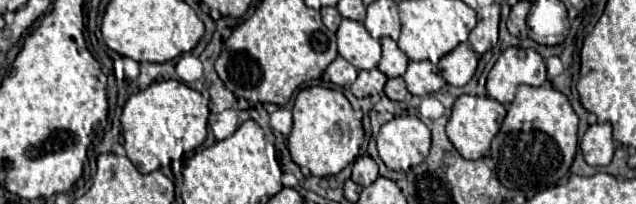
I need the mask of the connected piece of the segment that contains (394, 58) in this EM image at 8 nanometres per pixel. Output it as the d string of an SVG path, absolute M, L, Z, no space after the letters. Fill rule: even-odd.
M385 37L381 41L381 45L383 45L383 57L381 57L377 69L383 71L387 77L401 77L407 71L407 65L409 65L407 55L389 37Z

